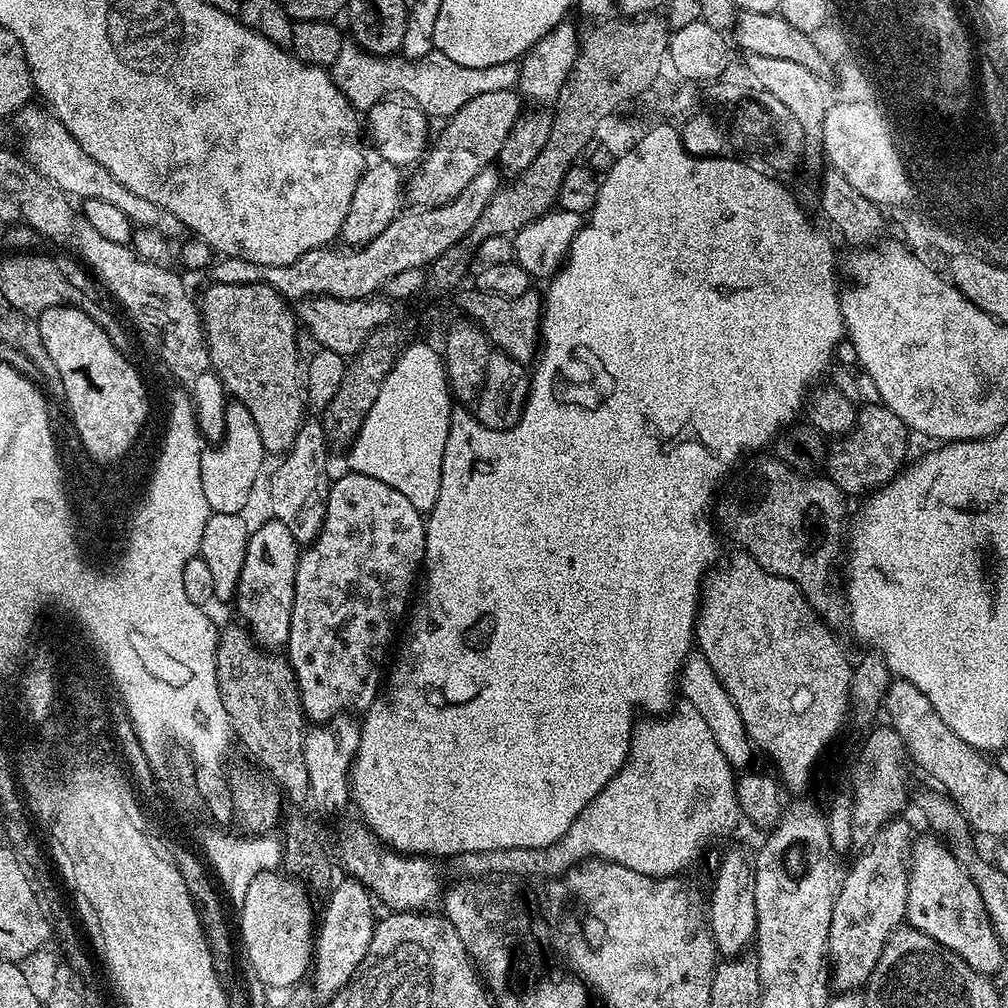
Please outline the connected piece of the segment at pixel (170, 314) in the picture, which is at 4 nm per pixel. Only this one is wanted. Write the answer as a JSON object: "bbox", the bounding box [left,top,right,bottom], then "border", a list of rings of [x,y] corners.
{"bbox":[78,223,209,382],"border":[[[81,223],[78,228],[80,234],[80,256],[92,267],[92,272],[116,295],[116,300],[132,315],[138,331],[144,335],[144,340],[160,355],[160,360],[180,380],[192,382],[203,372],[209,371],[208,342],[204,339],[204,326],[202,312],[192,301],[186,285],[180,281],[179,271],[171,272],[164,264],[153,264],[150,260],[144,260],[132,247],[118,242],[110,242],[98,234],[87,223]]]}

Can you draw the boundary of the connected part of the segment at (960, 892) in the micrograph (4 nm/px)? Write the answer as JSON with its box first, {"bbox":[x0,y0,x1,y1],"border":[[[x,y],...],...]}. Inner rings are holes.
{"bbox":[907,835,1006,974],"border":[[[917,835],[908,853],[907,923],[958,954],[974,971],[993,974],[1003,966],[1006,951],[991,924],[982,895],[945,841],[938,835],[927,835]]]}

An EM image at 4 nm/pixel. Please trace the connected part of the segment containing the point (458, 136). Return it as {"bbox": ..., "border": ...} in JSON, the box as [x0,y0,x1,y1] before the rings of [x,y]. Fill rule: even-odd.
{"bbox":[407,88,522,208],"border":[[[511,88],[494,90],[491,94],[478,94],[478,98],[470,98],[462,110],[447,117],[445,124],[448,125],[441,130],[437,140],[435,137],[431,148],[415,169],[416,177],[407,185],[407,203],[418,208],[437,208],[458,198],[458,194],[466,190],[467,184],[483,168],[497,163],[502,142],[506,142],[510,130],[521,119],[520,104],[522,97],[519,91]]]}

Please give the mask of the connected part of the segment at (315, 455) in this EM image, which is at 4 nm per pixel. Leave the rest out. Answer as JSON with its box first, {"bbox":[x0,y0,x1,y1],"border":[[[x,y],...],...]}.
{"bbox":[268,417,330,546],"border":[[[309,417],[300,425],[292,447],[288,449],[283,460],[276,468],[268,484],[269,512],[273,519],[282,522],[290,534],[293,534],[297,545],[307,546],[315,540],[321,530],[322,522],[325,520],[326,502],[328,501],[328,490],[330,487],[330,475],[326,472],[326,442],[328,435],[324,429],[323,421],[317,417]]]}

